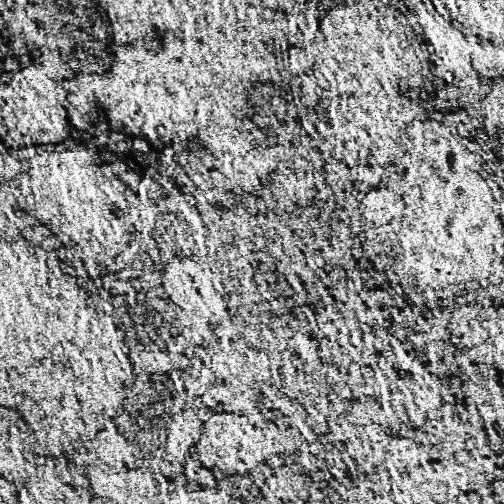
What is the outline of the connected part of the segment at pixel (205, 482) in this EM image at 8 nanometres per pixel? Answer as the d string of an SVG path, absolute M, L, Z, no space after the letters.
M190 457L186 463L186 477L188 477L188 481L192 483L192 485L196 485L196 487L216 487L216 483L218 483L218 479L216 479L216 473L214 473L214 469L208 469L208 467L204 467L198 459L194 459L194 457Z

